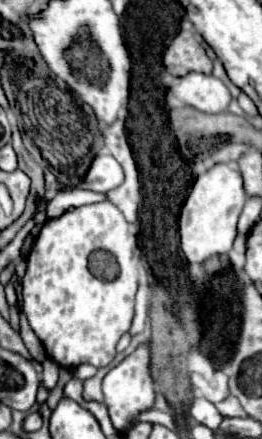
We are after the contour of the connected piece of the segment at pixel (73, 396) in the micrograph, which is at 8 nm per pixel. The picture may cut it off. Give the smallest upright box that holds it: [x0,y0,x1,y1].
[64,376,82,402]

